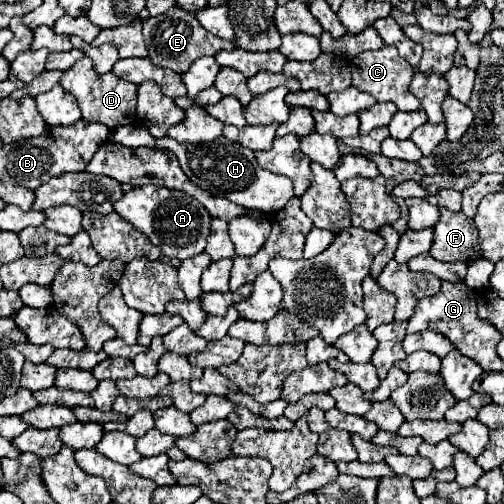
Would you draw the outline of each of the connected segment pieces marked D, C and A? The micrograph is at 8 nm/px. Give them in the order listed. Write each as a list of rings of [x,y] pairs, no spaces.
[[[89,57],[79,59],[73,67],[63,71],[61,85],[63,85],[65,91],[75,95],[75,99],[77,99],[77,103],[81,107],[83,119],[89,119],[89,121],[95,121],[95,123],[103,123],[109,129],[115,129],[115,127],[121,127],[125,123],[133,123],[135,121],[137,85],[129,83],[129,81],[123,81],[123,79],[115,77],[113,73],[105,73],[105,75],[95,73],[93,71],[93,63],[91,63]]]
[[[385,45],[383,49],[365,51],[357,55],[351,61],[351,75],[353,75],[353,87],[365,93],[371,93],[377,101],[391,101],[397,105],[399,111],[417,111],[421,107],[419,99],[413,97],[409,91],[409,81],[415,75],[415,69],[405,59],[399,57],[395,47]]]
[[[145,185],[139,189],[127,191],[113,207],[123,219],[127,219],[139,231],[143,231],[149,237],[149,241],[157,245],[161,253],[167,257],[177,257],[183,261],[187,257],[199,255],[205,249],[211,217],[197,199],[193,199],[191,195],[185,195],[183,191]]]

